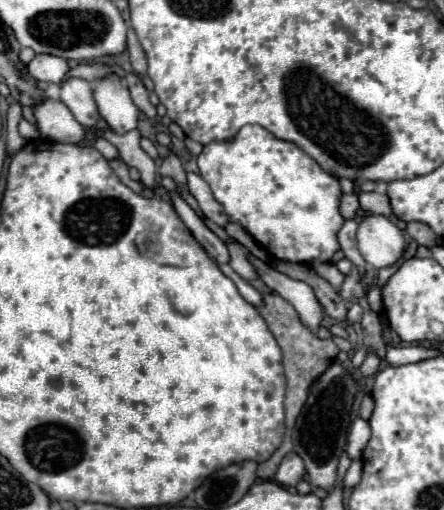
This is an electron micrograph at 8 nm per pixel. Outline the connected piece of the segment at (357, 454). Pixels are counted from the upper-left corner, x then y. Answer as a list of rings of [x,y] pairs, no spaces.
[[[356,416],[356,420],[352,422],[352,428],[350,428],[348,446],[346,446],[346,454],[350,456],[350,460],[362,458],[362,450],[366,448],[368,440],[370,440],[370,426],[368,426],[366,420]]]

